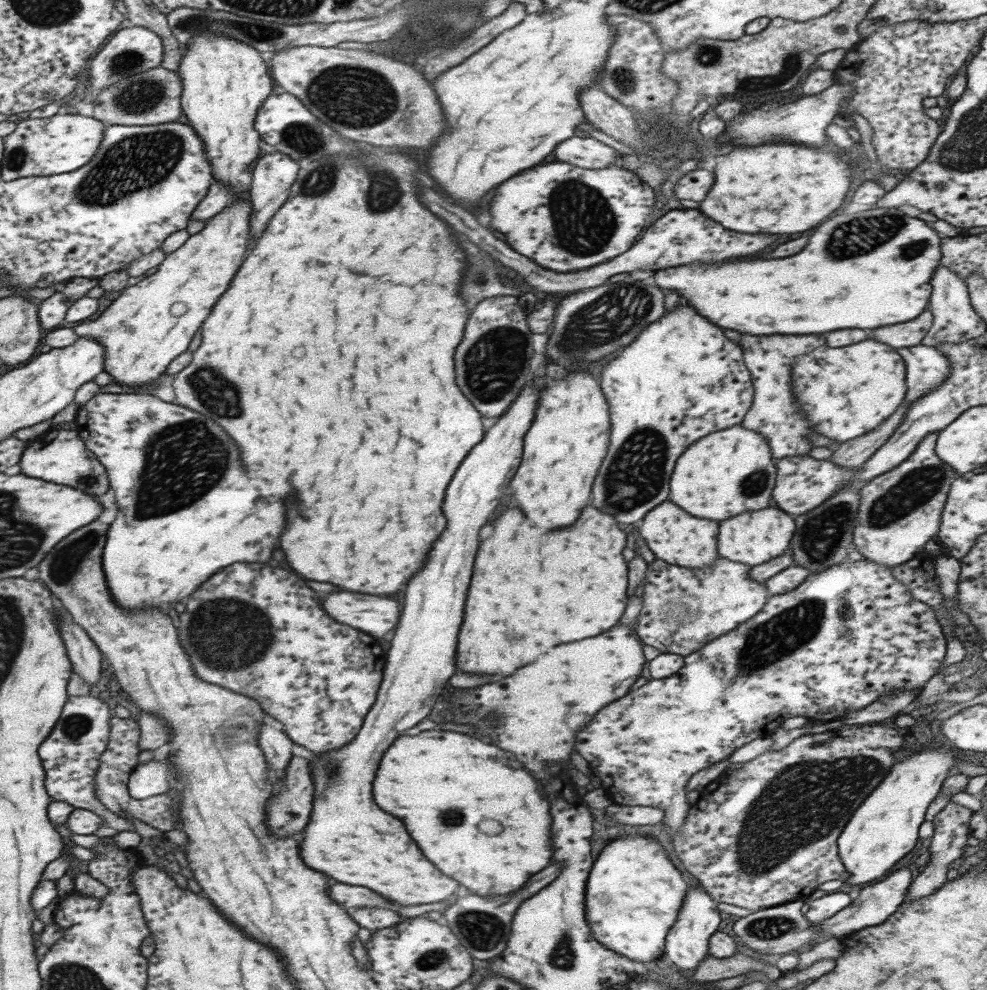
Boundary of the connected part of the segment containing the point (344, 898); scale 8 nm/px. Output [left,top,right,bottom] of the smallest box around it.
[327,882,391,910]

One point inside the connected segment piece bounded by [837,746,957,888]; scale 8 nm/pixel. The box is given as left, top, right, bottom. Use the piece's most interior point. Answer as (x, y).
(885, 827)

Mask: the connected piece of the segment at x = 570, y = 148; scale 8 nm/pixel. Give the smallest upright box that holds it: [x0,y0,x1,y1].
[553,136,621,168]

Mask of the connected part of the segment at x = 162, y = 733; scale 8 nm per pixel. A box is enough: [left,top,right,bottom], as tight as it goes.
[137,710,173,750]

